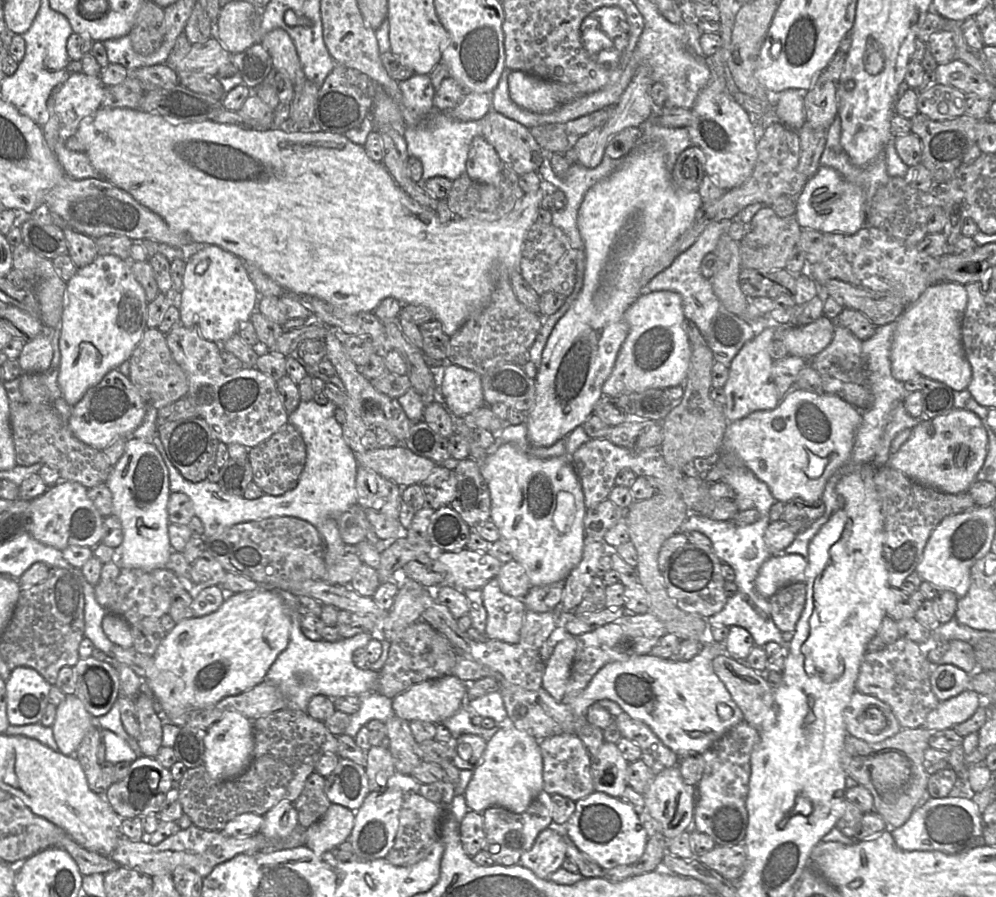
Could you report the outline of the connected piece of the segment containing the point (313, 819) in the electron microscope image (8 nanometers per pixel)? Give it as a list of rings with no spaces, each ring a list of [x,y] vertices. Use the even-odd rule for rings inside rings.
[[[312,772],[307,778],[304,788],[295,800],[294,805],[298,813],[298,824],[309,828],[315,824],[329,809],[331,802],[325,794],[325,778]]]

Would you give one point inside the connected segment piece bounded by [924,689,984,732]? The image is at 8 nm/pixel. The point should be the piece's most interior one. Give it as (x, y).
(955, 710)

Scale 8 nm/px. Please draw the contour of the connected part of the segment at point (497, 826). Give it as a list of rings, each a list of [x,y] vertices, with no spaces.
[[[542,791],[522,813],[500,806],[490,807],[482,813],[486,833],[483,850],[489,853],[495,864],[511,866],[519,863],[520,857],[533,846],[539,833],[553,823],[550,799],[551,795]]]

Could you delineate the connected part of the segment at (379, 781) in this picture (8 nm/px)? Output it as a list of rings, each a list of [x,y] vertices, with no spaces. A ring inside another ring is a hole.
[[[385,744],[371,746],[366,757],[365,768],[369,778],[370,792],[384,789],[396,771],[389,748]]]

